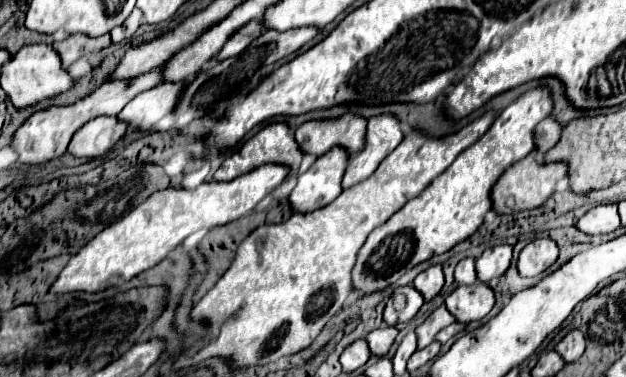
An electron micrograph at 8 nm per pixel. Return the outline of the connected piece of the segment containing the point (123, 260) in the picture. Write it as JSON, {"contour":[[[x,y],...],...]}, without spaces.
{"contour":[[[264,163],[246,175],[232,181],[208,181],[196,189],[166,187],[152,193],[142,205],[130,211],[124,219],[100,231],[80,253],[76,253],[64,267],[60,277],[50,287],[52,293],[74,291],[102,291],[116,281],[128,281],[134,275],[160,263],[174,251],[188,235],[202,227],[224,225],[250,213],[270,191],[286,181],[290,167],[280,163]]]}

